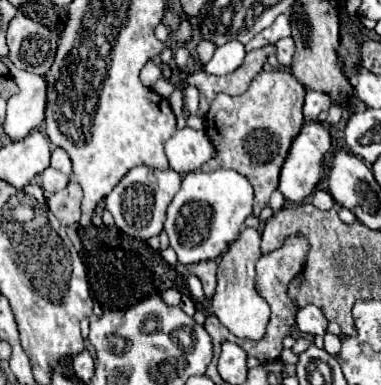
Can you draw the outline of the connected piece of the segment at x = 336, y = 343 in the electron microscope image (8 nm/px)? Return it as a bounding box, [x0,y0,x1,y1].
[323,332,341,356]

